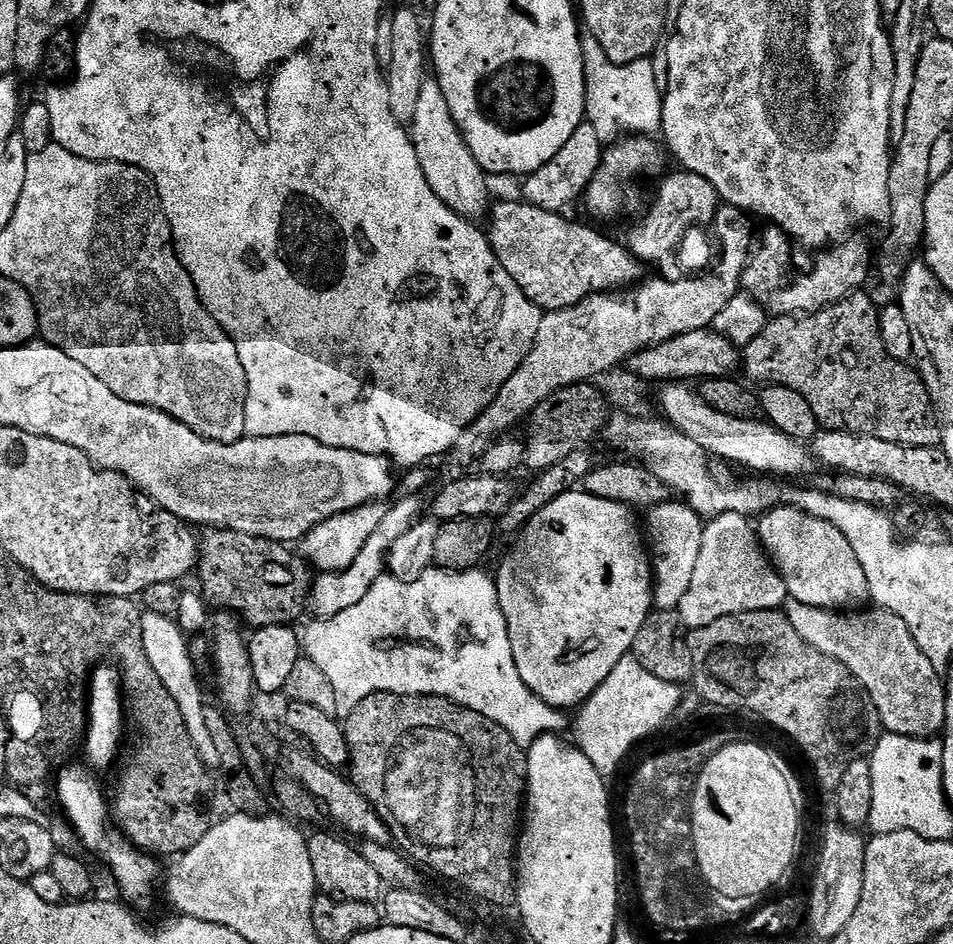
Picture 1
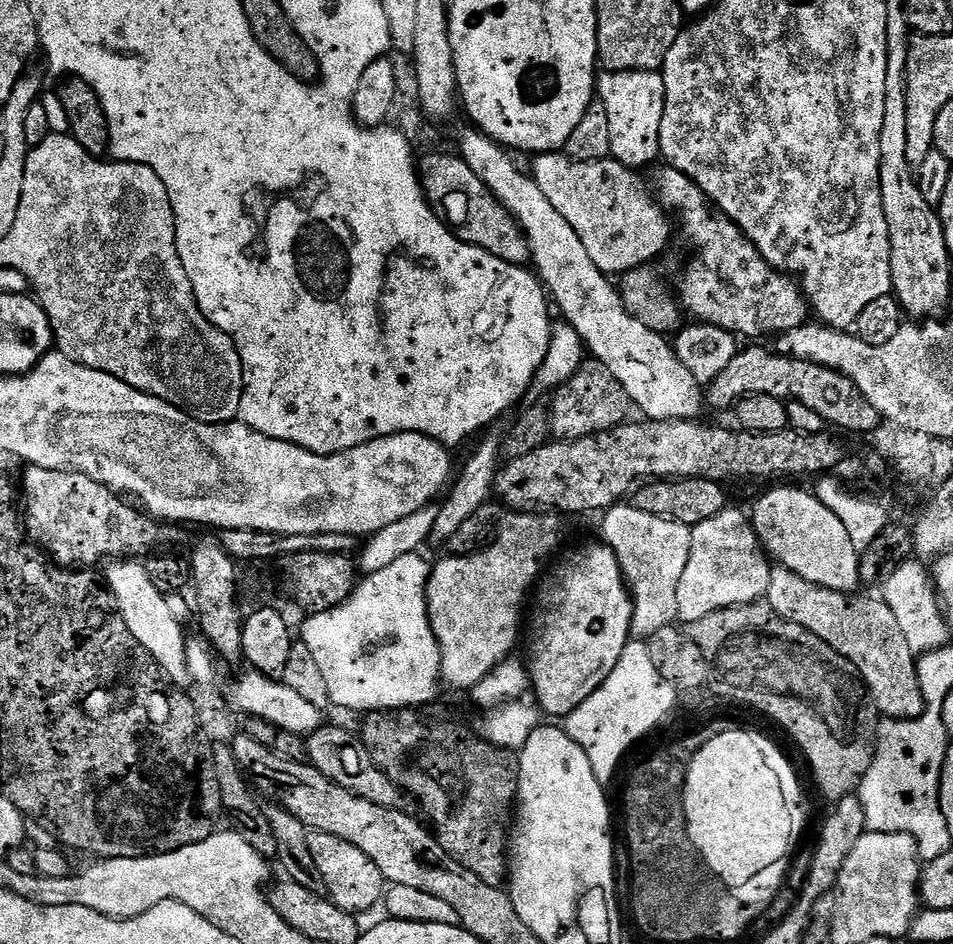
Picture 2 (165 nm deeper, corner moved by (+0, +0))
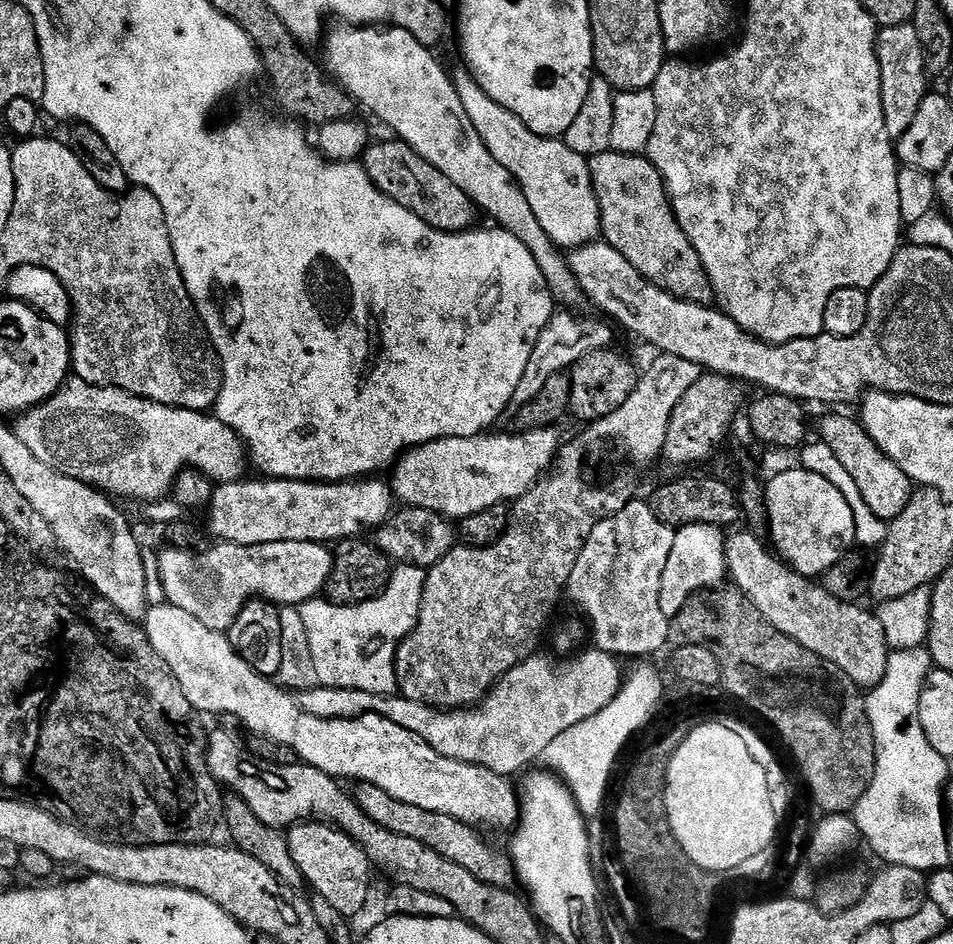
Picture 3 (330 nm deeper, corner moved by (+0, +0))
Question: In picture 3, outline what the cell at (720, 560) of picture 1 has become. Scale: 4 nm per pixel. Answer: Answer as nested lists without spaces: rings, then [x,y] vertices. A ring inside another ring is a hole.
[[[691,524],[677,531],[660,587],[662,614],[669,618],[674,617],[694,593],[712,590],[725,583],[728,570],[728,559],[724,553],[725,543],[725,533],[709,524]]]

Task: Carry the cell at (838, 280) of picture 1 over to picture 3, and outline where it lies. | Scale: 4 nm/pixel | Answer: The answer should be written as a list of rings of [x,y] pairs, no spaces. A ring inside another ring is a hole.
[[[611,150],[591,157],[588,160],[590,174],[593,178],[593,188],[596,191],[598,210],[601,212],[601,228],[603,243],[609,244],[638,274],[642,274],[654,286],[663,292],[668,292],[680,300],[688,300],[691,304],[713,303],[712,284],[708,281],[706,270],[698,258],[698,250],[686,238],[682,226],[678,226],[678,218],[672,209],[672,202],[668,199],[668,189],[664,186],[662,174],[652,165],[647,155],[631,156]]]

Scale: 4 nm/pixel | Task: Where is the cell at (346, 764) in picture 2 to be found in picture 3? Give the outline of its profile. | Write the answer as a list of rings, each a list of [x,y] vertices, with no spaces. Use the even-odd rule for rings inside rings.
[[[357,783],[355,788],[354,799],[357,806],[378,826],[402,838],[412,838],[424,846],[430,846],[440,857],[448,858],[455,865],[462,866],[464,870],[474,874],[474,878],[478,878],[480,882],[486,882],[487,885],[509,889],[517,883],[518,877],[511,859],[505,853],[499,855],[478,834],[480,832],[473,825],[452,816],[421,810],[418,806],[410,806],[406,802],[398,802],[390,798],[390,794],[382,791],[377,784]]]

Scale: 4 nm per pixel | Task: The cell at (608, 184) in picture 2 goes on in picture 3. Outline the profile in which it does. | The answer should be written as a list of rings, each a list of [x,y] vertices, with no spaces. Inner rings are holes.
[[[460,66],[457,72],[453,71],[451,80],[482,142],[486,142],[490,154],[510,171],[547,236],[562,250],[595,243],[602,234],[601,212],[587,157],[575,154],[561,139],[534,134],[534,130],[524,125],[522,118],[494,102],[490,94],[478,86],[467,67]]]

